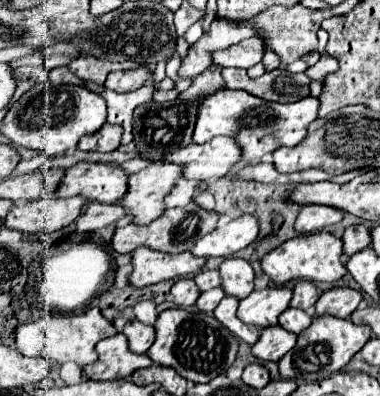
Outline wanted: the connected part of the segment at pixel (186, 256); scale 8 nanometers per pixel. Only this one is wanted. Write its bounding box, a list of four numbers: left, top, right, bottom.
[128,247,204,289]

